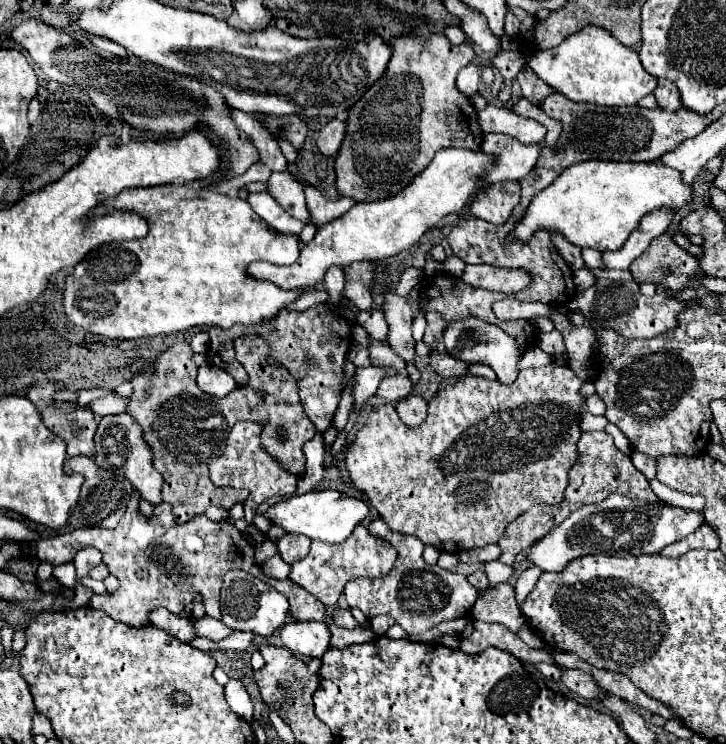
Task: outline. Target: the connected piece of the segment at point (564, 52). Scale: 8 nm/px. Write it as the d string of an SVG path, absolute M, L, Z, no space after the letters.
M584 27L554 49L528 53L526 65L542 81L546 81L568 99L596 103L604 107L636 105L656 87L656 77L652 77L642 67L638 53L632 47L624 47L622 43L618 43L618 39L614 39L612 35L608 35L608 31L600 27Z

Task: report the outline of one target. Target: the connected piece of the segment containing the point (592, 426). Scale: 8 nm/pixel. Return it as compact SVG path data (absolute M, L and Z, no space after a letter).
M588 411L580 413L580 429L582 431L598 431L598 429L604 429L606 423L608 423L606 417L594 417Z

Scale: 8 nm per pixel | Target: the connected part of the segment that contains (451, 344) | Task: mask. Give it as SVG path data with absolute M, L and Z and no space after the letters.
M468 319L460 323L452 323L444 332L444 343L450 355L456 355L458 359L464 359L468 363L482 363L496 371L498 379L502 383L512 383L518 375L518 361L520 353L516 351L516 341L508 337L504 331L498 331L498 327L492 327L488 323L480 323L480 319Z

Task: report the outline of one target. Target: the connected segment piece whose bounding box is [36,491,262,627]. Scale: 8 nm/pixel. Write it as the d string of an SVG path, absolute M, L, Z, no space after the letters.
M134 491L116 529L76 529L52 539L42 539L36 545L36 557L58 567L72 561L80 547L96 547L104 555L104 563L110 573L120 581L120 589L108 595L94 595L90 599L90 607L132 627L150 625L148 613L156 607L166 607L180 617L192 615L192 599L196 593L204 597L206 613L220 619L222 577L230 569L244 569L252 575L262 575L262 569L254 561L254 547L232 523L214 523L203 514L178 525L172 508L163 510L163 507L172 507L166 502L157 505L152 517L147 518L140 513L138 501L140 493Z

